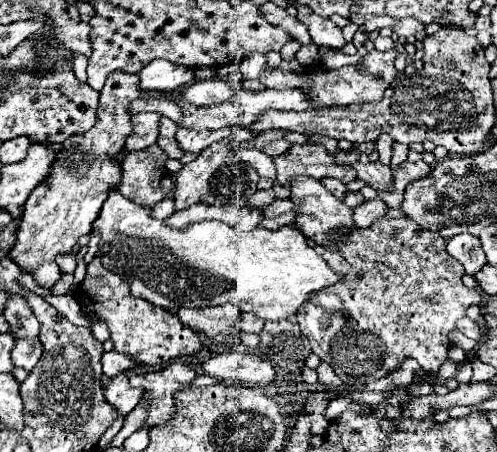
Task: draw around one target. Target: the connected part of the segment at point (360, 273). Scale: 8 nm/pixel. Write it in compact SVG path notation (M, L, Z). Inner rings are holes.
M383 216L371 228L349 230L349 242L345 242L345 246L339 246L337 250L331 252L321 246L315 246L315 250L341 276L341 280L325 290L313 292L295 316L313 352L323 362L333 366L343 384L373 382L395 370L403 362L403 358L417 360L419 366L431 376L437 374L439 366L447 360L447 350L451 344L449 332L455 330L457 320L465 316L471 304L481 306L479 290L463 286L461 262L447 254L445 238L441 238L439 232L423 230L407 216Z

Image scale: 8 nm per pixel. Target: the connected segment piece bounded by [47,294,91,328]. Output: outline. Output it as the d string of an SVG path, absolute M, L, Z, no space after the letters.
M65 294L65 296L49 296L47 298L47 302L57 310L57 312L61 312L71 324L75 324L75 326L83 326L83 328L89 328L91 326L91 318L83 312L83 308L81 308L81 304L79 304L79 300L75 298L75 296L71 296L71 294Z

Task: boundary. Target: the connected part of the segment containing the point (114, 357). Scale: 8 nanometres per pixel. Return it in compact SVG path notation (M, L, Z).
M117 350L103 352L103 360L101 362L103 362L103 374L109 376L109 378L113 378L119 372L125 372L125 370L135 366L135 362L127 354L119 354Z

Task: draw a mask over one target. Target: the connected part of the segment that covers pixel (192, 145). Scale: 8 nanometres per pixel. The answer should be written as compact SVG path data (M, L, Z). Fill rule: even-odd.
M179 128L177 130L177 142L179 148L187 154L199 154L213 142L223 140L225 136L231 136L231 128L221 128L221 130L189 130L189 128Z

